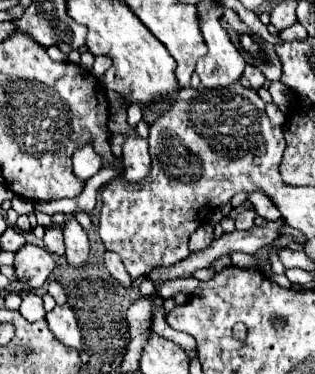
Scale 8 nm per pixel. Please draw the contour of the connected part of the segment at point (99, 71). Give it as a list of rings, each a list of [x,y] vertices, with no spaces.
[[[96,56],[96,60],[94,60],[94,68],[92,68],[92,74],[94,74],[96,78],[102,78],[102,74],[104,74],[110,66],[112,66],[112,62],[110,62],[108,56]]]

